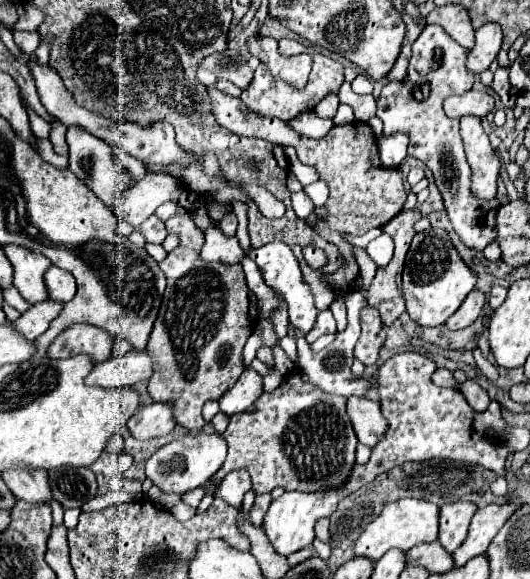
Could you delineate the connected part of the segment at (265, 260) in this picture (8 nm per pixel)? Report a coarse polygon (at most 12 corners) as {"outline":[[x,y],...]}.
{"outline":[[289,245],[249,247],[267,285],[285,295],[289,321],[309,333],[317,307]]}

